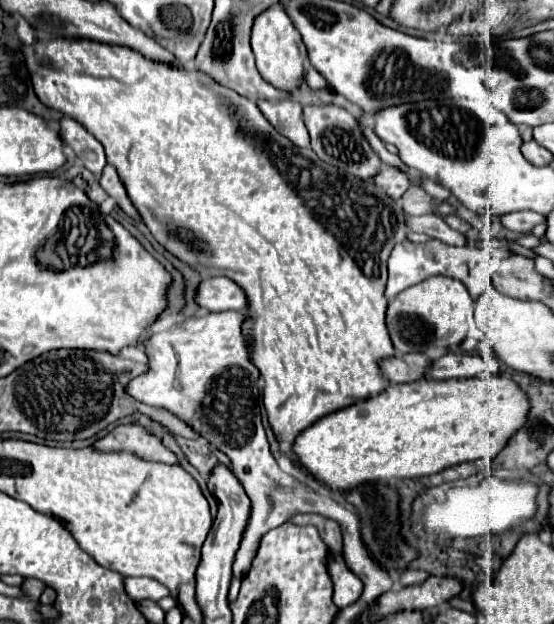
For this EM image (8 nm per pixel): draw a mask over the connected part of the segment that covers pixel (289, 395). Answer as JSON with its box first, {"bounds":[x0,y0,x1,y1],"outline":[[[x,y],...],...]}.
{"bounds":[21,37,407,473],"outline":[[[65,37],[35,39],[31,45],[23,45],[23,47],[21,47],[21,53],[25,55],[25,65],[27,65],[27,69],[29,69],[31,83],[33,83],[33,89],[35,89],[35,95],[39,97],[39,101],[41,101],[43,105],[51,107],[51,109],[61,111],[63,115],[67,115],[67,117],[71,117],[71,119],[75,119],[75,121],[79,121],[79,123],[105,147],[107,163],[115,165],[115,169],[117,169],[117,173],[119,173],[119,177],[121,177],[121,181],[123,181],[123,185],[125,185],[125,189],[127,189],[129,199],[133,201],[133,205],[135,205],[141,221],[147,225],[147,229],[151,231],[151,235],[153,235],[171,255],[175,255],[177,259],[181,259],[183,263],[187,263],[189,267],[193,267],[195,271],[199,271],[203,277],[225,275],[225,277],[237,281],[237,285],[243,285],[245,293],[249,293],[249,309],[247,309],[247,313],[249,313],[249,333],[253,333],[253,363],[257,365],[257,369],[261,371],[261,375],[263,375],[263,379],[265,379],[263,405],[265,405],[265,409],[267,409],[267,419],[269,419],[269,425],[271,425],[273,433],[275,433],[277,441],[279,441],[279,443],[281,443],[281,441],[287,441],[287,443],[289,443],[289,449],[285,451],[285,457],[289,457],[291,463],[293,463],[301,473],[305,473],[305,469],[297,465],[297,455],[293,453],[293,447],[291,447],[293,441],[295,441],[295,437],[297,437],[297,433],[301,433],[303,429],[311,427],[311,425],[313,425],[315,421],[319,421],[321,417],[325,417],[325,415],[329,415],[329,413],[335,413],[337,409],[345,409],[345,407],[349,407],[349,405],[355,405],[355,403],[359,403],[359,401],[365,401],[365,399],[369,399],[369,397],[379,395],[379,393],[385,391],[387,385],[389,385],[389,381],[383,377],[383,371],[381,371],[381,365],[379,365],[383,359],[389,359],[389,357],[395,355],[395,349],[393,349],[393,345],[391,345],[391,337],[389,337],[389,331],[387,331],[387,325],[385,325],[385,313],[387,313],[387,305],[389,305],[389,301],[385,299],[385,283],[387,283],[387,259],[389,259],[389,253],[391,253],[391,249],[393,249],[399,241],[405,241],[405,229],[407,229],[407,227],[405,227],[405,213],[403,213],[403,209],[399,207],[399,217],[397,217],[393,199],[385,197],[385,193],[381,193],[381,189],[375,189],[375,185],[369,185],[369,183],[365,183],[363,179],[357,179],[357,177],[353,177],[353,175],[349,175],[349,173],[345,173],[345,171],[341,171],[341,169],[337,169],[337,167],[321,161],[321,159],[313,153],[313,149],[303,149],[303,147],[293,145],[287,137],[283,137],[281,133],[277,133],[277,131],[273,129],[273,125],[261,115],[261,111],[259,111],[259,107],[257,107],[255,101],[251,101],[251,99],[243,97],[243,95],[235,93],[233,89],[227,89],[225,85],[217,83],[213,77],[209,77],[209,75],[203,73],[203,71],[187,69],[187,67],[181,69],[181,67],[175,67],[175,65],[171,65],[171,63],[161,63],[161,61],[149,61],[143,53],[135,53],[135,49],[129,49],[129,47],[123,47],[123,45],[101,45],[101,43],[89,41],[89,39],[65,39]]]}

